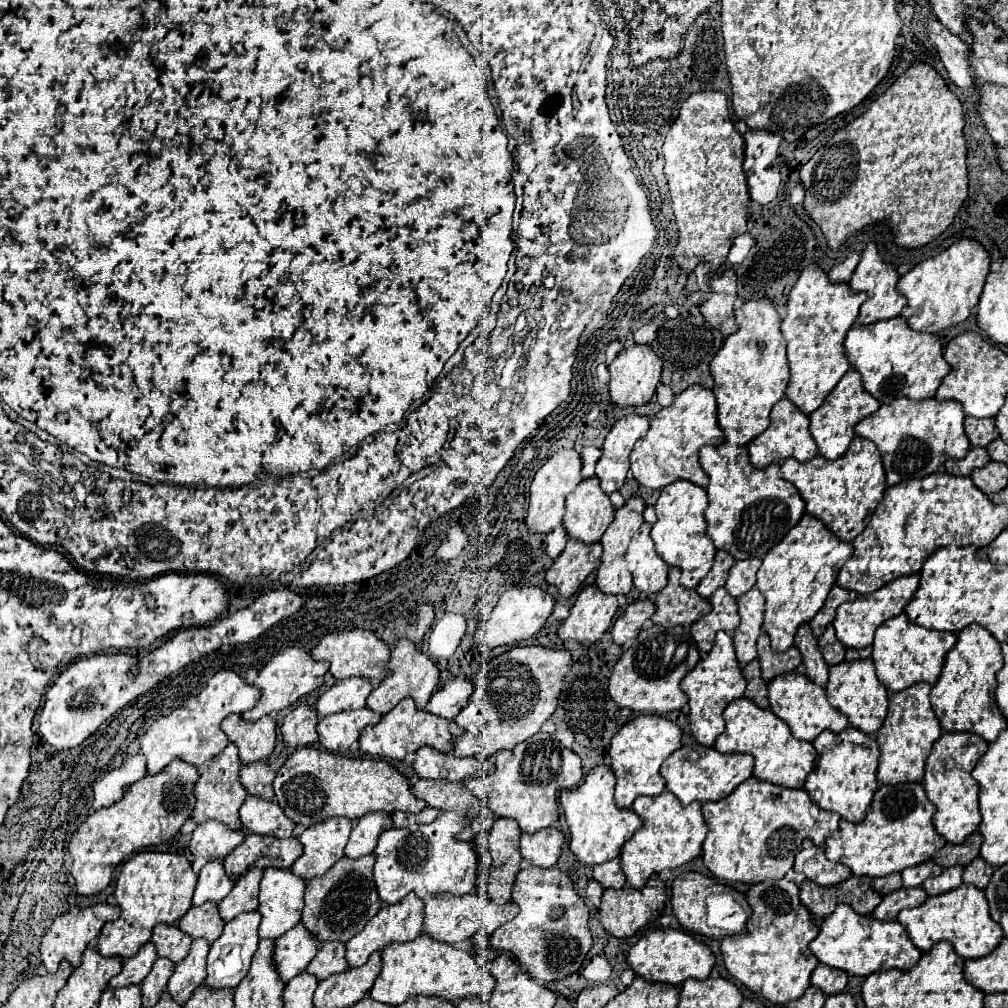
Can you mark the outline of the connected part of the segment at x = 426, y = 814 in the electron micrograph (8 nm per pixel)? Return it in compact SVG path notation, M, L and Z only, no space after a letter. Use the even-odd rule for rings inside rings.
M425 807L421 813L417 814L411 814L411 813L406 813L407 814L407 821L404 824L403 827L406 827L411 824L429 824L433 823L439 815L441 815L441 811L437 811L437 809L433 809L433 807Z

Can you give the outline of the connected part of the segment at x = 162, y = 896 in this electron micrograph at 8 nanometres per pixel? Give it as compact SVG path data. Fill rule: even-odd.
M157 851L135 853L129 861L123 863L113 891L115 901L121 909L121 917L117 921L105 923L99 935L97 951L103 957L121 957L121 959L133 957L141 945L149 943L151 931L157 923L175 925L191 909L195 883L197 875L193 873L187 857Z

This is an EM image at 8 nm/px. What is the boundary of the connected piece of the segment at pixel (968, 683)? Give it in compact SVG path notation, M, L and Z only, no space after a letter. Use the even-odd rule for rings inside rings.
M971 623L957 635L955 647L945 657L943 673L931 689L931 707L943 731L975 733L987 743L999 737L999 733L1007 727L1005 717L995 705L995 675L1001 667L1001 645L987 629L981 629L977 623Z

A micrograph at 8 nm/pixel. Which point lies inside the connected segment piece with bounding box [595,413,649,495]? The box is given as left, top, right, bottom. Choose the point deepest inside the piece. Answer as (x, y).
(611, 470)

